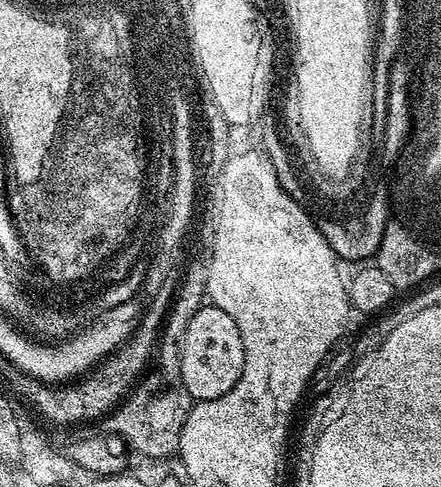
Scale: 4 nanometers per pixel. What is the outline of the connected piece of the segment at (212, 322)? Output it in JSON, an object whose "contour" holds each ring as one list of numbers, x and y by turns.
{"contour":[[211,305,200,307,186,328,181,355,182,385,193,401,213,399,222,397,222,393,230,393,230,389,238,385,238,377,242,377,244,364,242,333,238,333,234,317]]}

